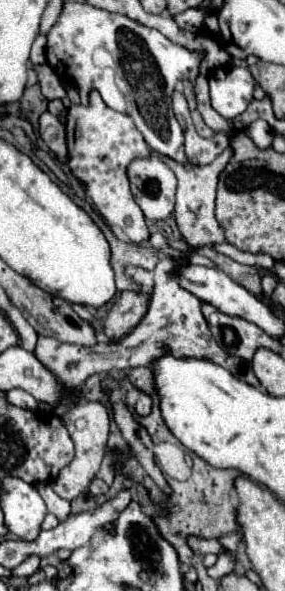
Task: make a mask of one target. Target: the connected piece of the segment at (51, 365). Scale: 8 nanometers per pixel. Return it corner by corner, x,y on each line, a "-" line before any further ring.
166,256
154,268
154,282
156,284
154,284
154,290
152,290
152,300
150,300
148,312
126,338
122,338
118,342
100,342
100,344
94,344
94,346
76,346
76,344
58,342
56,338
40,336
38,346
34,350
36,358
48,370
52,370
58,376
58,380
66,386
66,390
78,390
82,386
82,382
92,374
110,374
112,370
128,370
128,368
138,368
138,366
150,366
152,360
162,356
164,344
166,344
166,346
170,346
174,356
208,358
208,360
224,366
226,370
234,372
236,378
258,388
260,382
254,376
250,362
244,360
244,358
226,354
214,342
214,338
212,338
212,334
206,326
206,320
200,312
202,302
178,284
178,278
172,274
172,266
174,266
174,260
170,256

